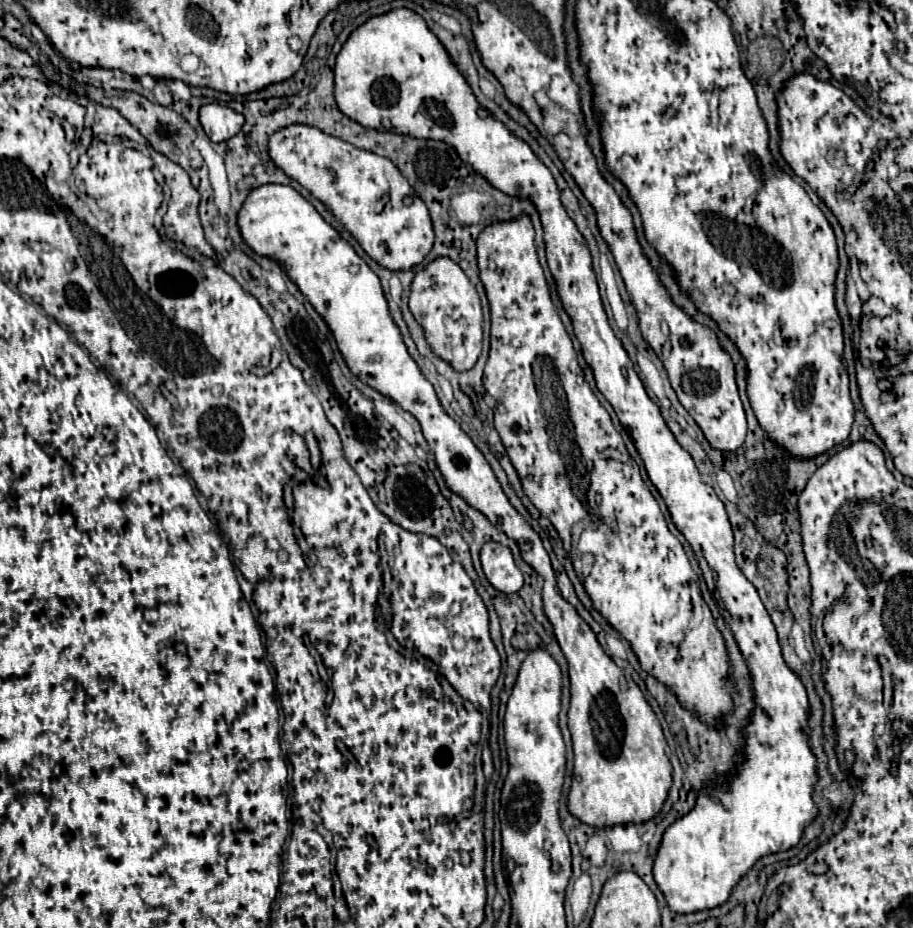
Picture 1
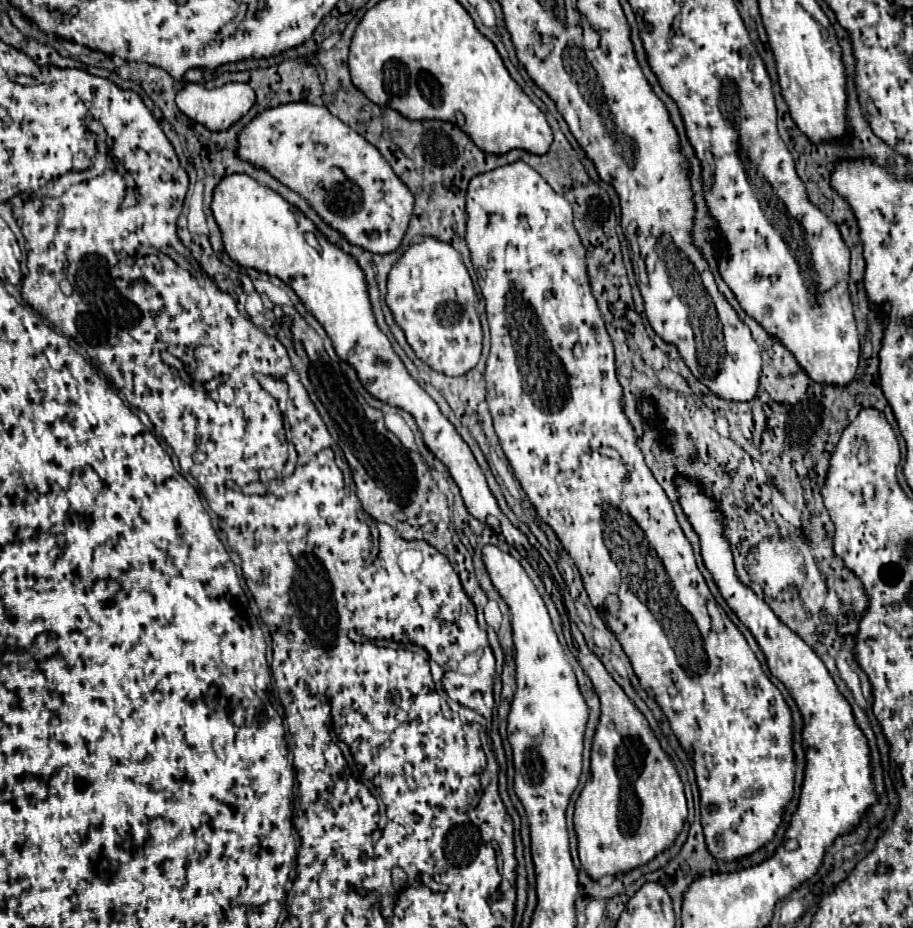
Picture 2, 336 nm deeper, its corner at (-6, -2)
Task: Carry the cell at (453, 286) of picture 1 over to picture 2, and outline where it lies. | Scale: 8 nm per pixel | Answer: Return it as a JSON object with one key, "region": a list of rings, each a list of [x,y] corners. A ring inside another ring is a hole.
{"region":[[[425,238],[419,244],[413,244],[401,260],[391,268],[389,280],[387,280],[387,306],[391,308],[395,322],[401,326],[401,330],[407,336],[409,346],[421,358],[425,364],[429,364],[433,370],[447,374],[447,376],[463,376],[481,358],[481,322],[477,314],[477,296],[471,282],[471,276],[461,260],[461,254],[451,246],[435,238]]]}

